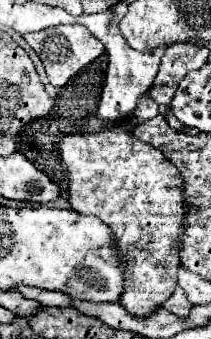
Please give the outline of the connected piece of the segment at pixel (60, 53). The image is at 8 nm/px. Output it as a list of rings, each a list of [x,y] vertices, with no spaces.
[[[78,23],[48,27],[48,29],[42,29],[42,31],[36,31],[36,33],[26,33],[22,37],[26,39],[26,43],[42,59],[42,65],[46,69],[48,81],[54,87],[66,85],[70,81],[70,77],[74,77],[78,71],[85,69],[88,63],[92,63],[104,53],[104,45],[84,25],[78,25]]]

